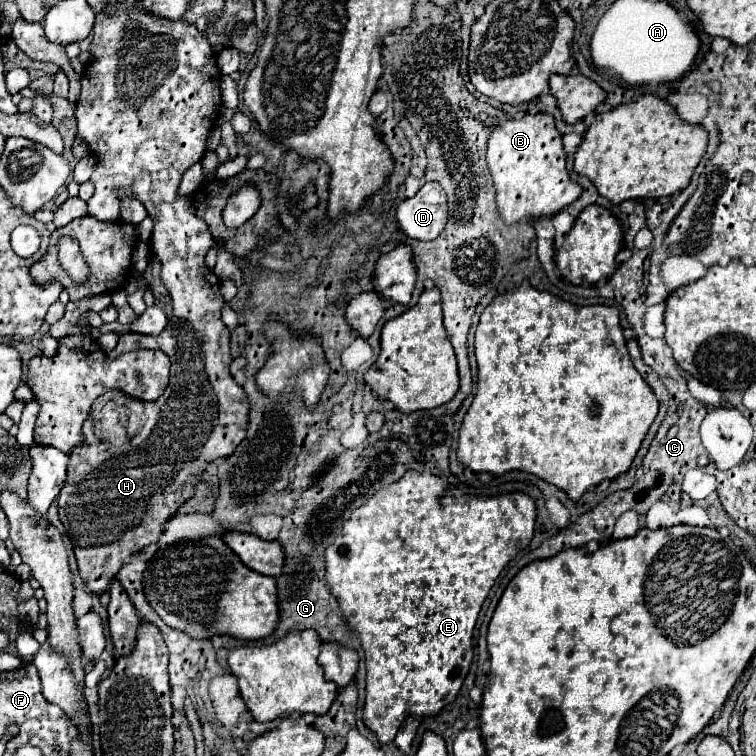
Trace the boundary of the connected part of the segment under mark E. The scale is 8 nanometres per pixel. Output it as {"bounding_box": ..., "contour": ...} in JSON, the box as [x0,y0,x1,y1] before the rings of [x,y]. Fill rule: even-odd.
{"bounding_box":[325,469,535,743],"contour":[[[409,469],[399,481],[383,487],[377,491],[365,505],[355,509],[351,517],[343,523],[341,535],[333,541],[333,545],[327,547],[325,551],[325,561],[327,561],[327,585],[331,593],[337,597],[343,615],[347,617],[347,623],[351,629],[357,631],[363,649],[365,649],[365,661],[367,661],[367,695],[365,695],[365,707],[363,707],[363,723],[379,737],[381,743],[389,743],[395,739],[401,723],[405,717],[412,716],[420,719],[425,716],[439,713],[445,705],[449,705],[461,685],[463,679],[471,667],[473,661],[473,627],[477,621],[477,615],[481,611],[481,605],[491,591],[495,579],[503,571],[503,567],[521,551],[529,545],[533,537],[533,525],[535,525],[535,501],[521,491],[515,493],[503,493],[495,497],[477,497],[477,495],[467,495],[461,493],[461,489],[453,487],[447,479],[431,475],[431,473],[419,473]]]}

